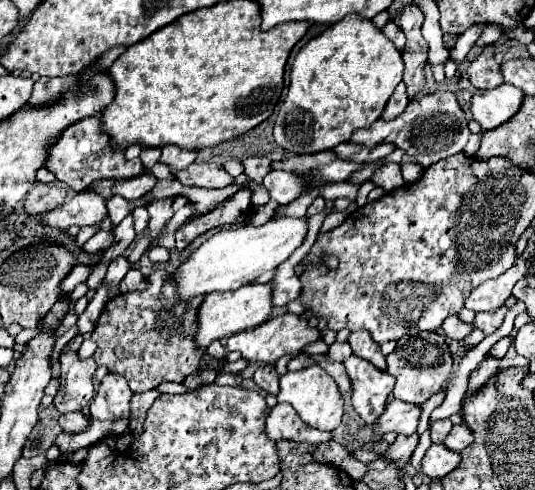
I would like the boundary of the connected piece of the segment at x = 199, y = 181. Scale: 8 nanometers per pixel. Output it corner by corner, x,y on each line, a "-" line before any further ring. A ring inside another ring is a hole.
192,163
186,169
172,169
172,167
168,169
182,185
188,185
188,187
222,189
234,183
234,177
230,177
226,169
216,163

